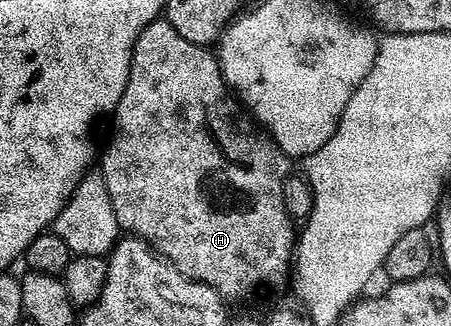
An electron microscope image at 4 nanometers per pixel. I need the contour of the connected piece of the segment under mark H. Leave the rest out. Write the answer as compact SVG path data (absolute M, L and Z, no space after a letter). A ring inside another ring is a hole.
M166 18L155 20L145 26L131 52L129 78L113 113L115 129L112 130L111 141L103 152L101 165L105 186L109 190L109 198L113 202L113 210L117 214L120 229L127 234L134 233L154 250L156 256L163 257L190 280L207 284L213 290L217 290L227 302L247 300L258 288L281 287L283 275L291 268L291 255L294 252L296 255L297 252L297 228L291 225L291 216L287 213L287 200L283 197L283 179L290 174L292 161L279 149L277 142L271 139L258 123L253 122L246 111L240 108L239 112L238 107L240 108L240 105L229 95L216 53L202 44L189 42L189 38L181 38L181 34L173 30L173 26Z

